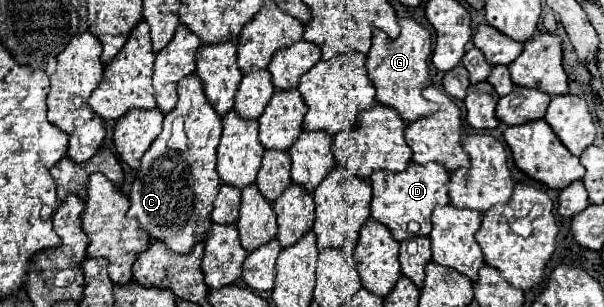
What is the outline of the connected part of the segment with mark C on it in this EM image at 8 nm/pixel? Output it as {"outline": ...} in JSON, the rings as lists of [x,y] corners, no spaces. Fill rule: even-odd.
{"outline":[[[197,75],[181,79],[177,93],[177,107],[165,115],[161,135],[141,159],[139,175],[129,193],[131,207],[127,215],[135,217],[151,239],[163,241],[175,253],[189,253],[197,243],[207,239],[213,225],[211,209],[221,187],[215,151],[223,125],[221,117],[209,105]]]}

